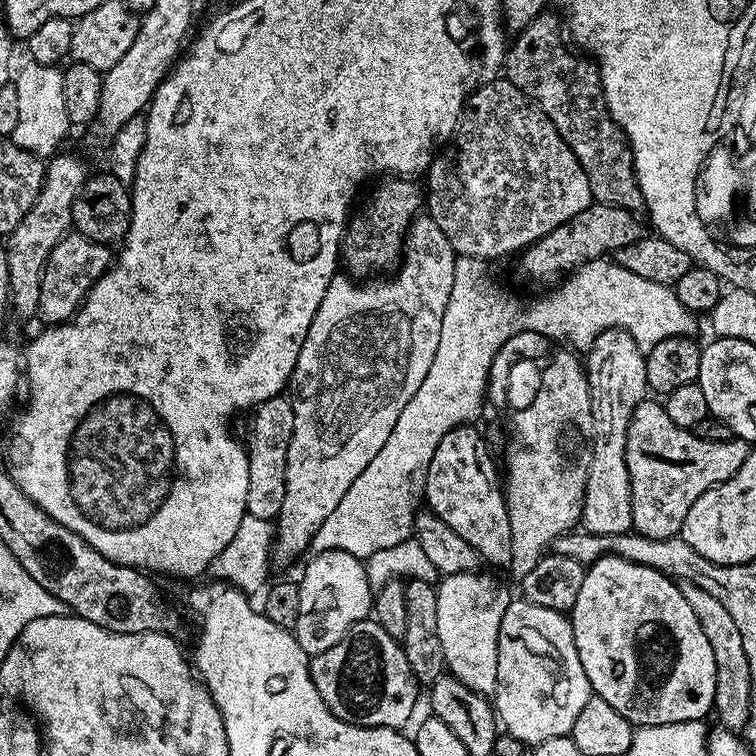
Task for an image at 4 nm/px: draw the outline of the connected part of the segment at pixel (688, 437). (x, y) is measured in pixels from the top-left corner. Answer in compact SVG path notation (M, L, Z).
M644 399L634 410L626 438L626 466L632 479L633 529L655 540L679 536L690 506L694 506L706 490L738 474L738 466L746 462L749 447L746 440L706 441L695 437L689 429L670 422L663 403Z

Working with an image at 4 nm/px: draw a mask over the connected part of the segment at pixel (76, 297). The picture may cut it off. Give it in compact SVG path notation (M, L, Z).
M75 230L50 250L50 258L44 267L42 274L42 295L38 298L38 310L36 316L44 319L45 325L63 324L65 320L71 320L84 303L84 297L102 278L102 274L108 271L114 260L114 252L109 245L99 244L82 233Z

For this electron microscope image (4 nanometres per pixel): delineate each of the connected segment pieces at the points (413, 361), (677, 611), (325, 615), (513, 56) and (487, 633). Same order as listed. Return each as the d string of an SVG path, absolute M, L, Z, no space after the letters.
M420 214L404 237L402 259L393 280L368 278L357 282L347 274L332 277L322 306L318 306L310 330L306 330L306 342L302 342L302 350L298 350L298 362L287 387L294 406L294 434L290 434L286 454L286 498L282 498L282 510L274 521L272 560L275 563L288 564L311 549L318 526L330 518L346 490L354 486L354 478L370 466L370 461L378 458L378 450L382 450L386 438L390 438L398 414L402 414L406 402L418 394L418 386L422 386L438 350L442 314L446 314L446 302L450 302L457 259L458 255L434 218Z
M614 555L599 556L593 564L587 565L582 578L582 590L578 593L578 602L574 602L570 613L574 646L578 650L578 658L582 658L582 670L586 670L586 678L590 682L593 693L602 697L622 718L626 718L634 726L647 726L649 724L673 724L674 722L690 722L691 720L704 720L707 712L714 708L714 690L716 689L716 675L714 674L714 650L710 650L710 641L702 631L702 622L690 610L690 602L682 598L680 585L671 576L654 570L650 566L642 566L630 562L626 558Z
M330 550L329 552L318 552L311 557L313 560L309 562L304 568L304 577L299 577L298 583L300 585L300 610L301 613L306 614L306 624L308 620L308 640L306 639L306 651L309 657L322 654L322 650L330 650L330 646L334 646L338 641L345 636L350 629L353 628L359 620L369 619L372 610L372 601L374 599L374 589L371 582L368 581L367 570L365 568L365 561L358 559L354 554L346 554L342 550Z
M555 11L541 12L534 18L534 22L530 22L530 26L515 33L514 39L508 45L508 56L504 59L502 72L508 81L513 83L531 103L541 108L546 117L550 118L550 122L557 127L558 134L577 156L582 170L586 172L595 203L606 206L622 206L622 210L630 210L637 214L645 211L642 190L638 186L638 178L632 161L632 147L628 145L627 136L616 125L606 106L600 67L597 66L595 59L581 54L575 47L570 46L562 31L561 17Z
M463 572L439 581L438 634L447 671L470 690L492 696L498 676L498 630L512 593L504 583L482 573Z

